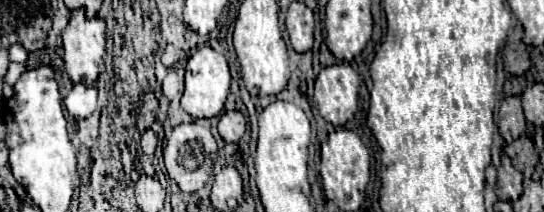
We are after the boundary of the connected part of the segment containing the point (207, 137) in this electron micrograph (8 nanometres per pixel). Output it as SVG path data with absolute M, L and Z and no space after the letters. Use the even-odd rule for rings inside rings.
M196 122L174 126L164 148L164 164L166 164L168 176L180 186L182 192L196 192L204 188L204 184L212 176L212 162L216 156L218 156L218 146L210 128Z

